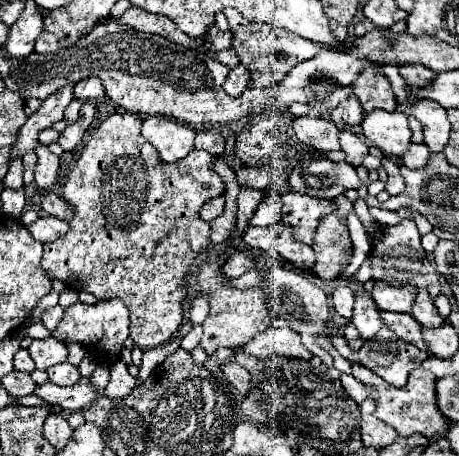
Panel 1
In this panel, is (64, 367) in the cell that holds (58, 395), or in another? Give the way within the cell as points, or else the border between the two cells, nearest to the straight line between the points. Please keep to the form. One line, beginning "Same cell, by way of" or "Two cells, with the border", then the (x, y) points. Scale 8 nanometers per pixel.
Two cells, with the border (49, 381), (53, 382), (53, 384), (57, 384), (57, 386), (73, 386), (73, 384), (77, 384), (77, 382), (80, 381), (80, 379), (82, 378)

